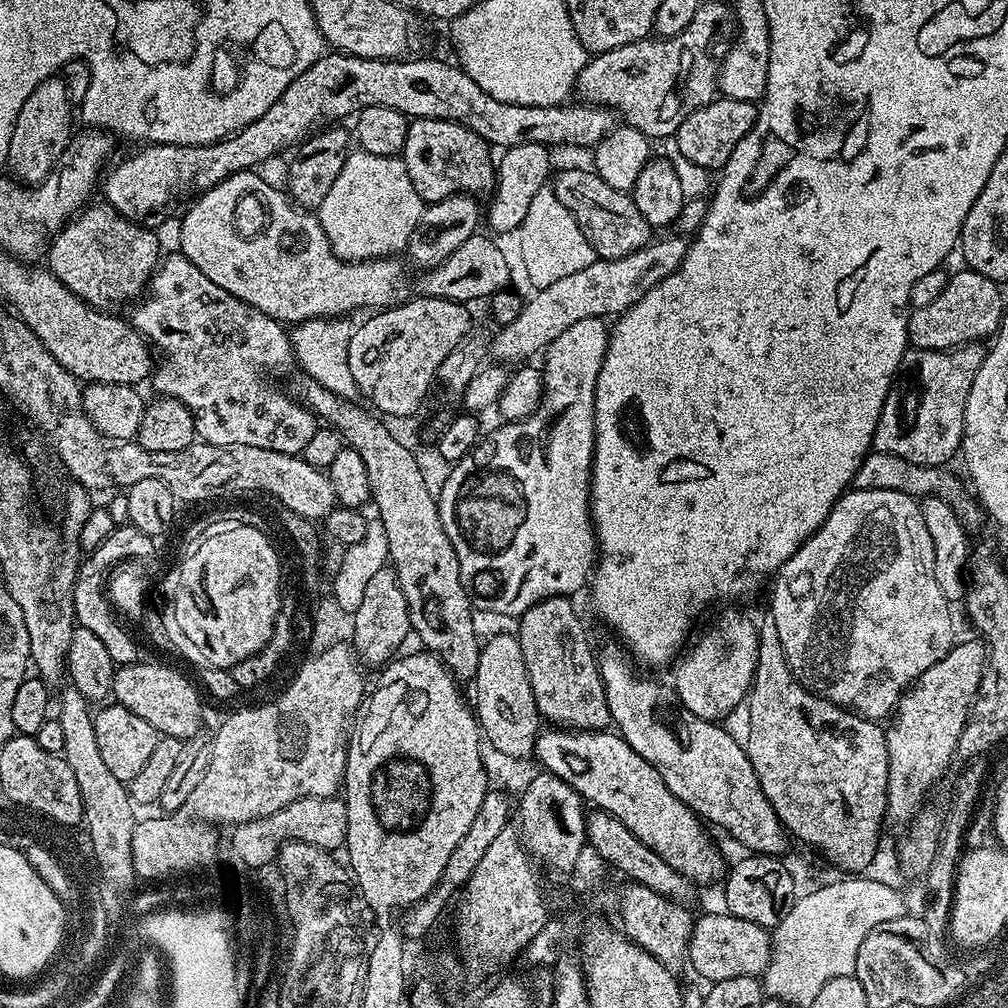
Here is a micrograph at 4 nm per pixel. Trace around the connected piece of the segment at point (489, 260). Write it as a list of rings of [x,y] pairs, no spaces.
[[[477,234],[466,238],[450,258],[446,258],[435,268],[429,268],[423,273],[424,288],[423,295],[437,296],[443,300],[455,300],[457,302],[469,302],[476,300],[479,296],[499,294],[509,287],[508,279],[512,272],[508,269],[508,260],[504,252],[492,240],[487,240],[483,234]]]

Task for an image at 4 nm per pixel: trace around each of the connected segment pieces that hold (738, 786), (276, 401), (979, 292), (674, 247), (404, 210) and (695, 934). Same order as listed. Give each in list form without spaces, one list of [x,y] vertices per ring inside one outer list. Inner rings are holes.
[[[613,642],[609,648],[599,649],[598,663],[600,677],[606,690],[606,706],[610,706],[615,731],[638,754],[642,754],[642,758],[650,762],[654,770],[658,770],[670,794],[674,794],[674,798],[681,800],[686,807],[696,813],[701,821],[709,825],[717,824],[722,831],[729,832],[742,847],[748,848],[744,850],[749,853],[779,857],[780,851],[790,844],[790,837],[780,819],[774,814],[766,794],[762,794],[758,774],[754,774],[754,766],[750,766],[747,747],[741,741],[739,744],[726,729],[720,728],[724,726],[698,718],[698,714],[686,710],[686,706],[681,704],[676,696],[675,687],[635,676],[632,673],[633,665],[619,643]]]
[[[179,254],[167,256],[159,261],[146,295],[135,305],[136,317],[130,320],[132,327],[141,332],[149,345],[159,355],[160,352],[164,355],[161,360],[159,357],[150,377],[153,390],[161,397],[169,396],[182,402],[182,406],[190,410],[197,437],[205,444],[258,446],[262,450],[278,450],[291,456],[303,453],[306,442],[310,442],[316,433],[317,417],[293,400],[285,389],[283,392],[275,388],[264,377],[264,360],[271,358],[272,344],[289,343],[285,325],[210,282],[190,258]]]
[[[971,270],[952,272],[946,290],[930,302],[930,306],[915,309],[908,317],[908,342],[913,348],[942,352],[962,348],[966,344],[984,342],[995,337],[1000,319],[1006,314],[1001,285]]]
[[[671,235],[665,240],[653,239],[645,248],[634,250],[634,254],[623,256],[617,260],[597,258],[590,266],[586,266],[586,270],[577,270],[575,274],[569,274],[566,278],[558,278],[558,282],[550,282],[550,286],[539,289],[535,293],[536,297],[523,305],[521,313],[518,314],[514,322],[510,322],[509,325],[501,327],[497,331],[497,336],[494,336],[490,344],[494,356],[505,360],[505,362],[500,361],[505,365],[512,364],[511,366],[531,361],[528,359],[535,352],[537,354],[543,353],[548,344],[554,342],[554,338],[558,338],[558,334],[562,334],[562,330],[570,330],[570,326],[574,326],[574,322],[582,322],[582,318],[594,318],[595,316],[609,318],[608,316],[613,315],[612,317],[615,317],[617,314],[623,314],[633,308],[644,295],[658,286],[658,282],[662,282],[670,274],[674,274],[674,270],[680,268],[680,263],[687,256],[689,241],[683,235]]]
[[[356,150],[342,166],[342,174],[334,178],[334,186],[330,186],[330,194],[326,194],[321,202],[318,215],[334,254],[341,260],[378,260],[407,249],[408,239],[414,234],[425,207],[425,201],[420,199],[418,190],[414,190],[414,182],[410,182],[410,174],[406,174],[406,166],[400,156],[379,156]]]
[[[727,911],[712,912],[695,921],[688,942],[687,963],[707,982],[725,980],[726,978],[742,978],[743,976],[759,977],[768,968],[768,960],[772,956],[772,937],[769,929],[758,926],[754,922],[746,922],[746,918],[729,916]]]

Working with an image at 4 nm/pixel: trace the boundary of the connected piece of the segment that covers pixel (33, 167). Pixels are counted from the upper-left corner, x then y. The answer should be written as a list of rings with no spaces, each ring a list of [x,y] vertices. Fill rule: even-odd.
[[[44,78],[36,89],[22,102],[22,110],[18,110],[18,118],[14,122],[14,130],[8,143],[7,171],[15,179],[31,186],[40,184],[60,163],[60,155],[68,147],[74,135],[74,101],[68,95],[63,79]]]

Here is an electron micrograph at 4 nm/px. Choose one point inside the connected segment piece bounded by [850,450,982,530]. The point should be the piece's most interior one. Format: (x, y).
(879, 470)

